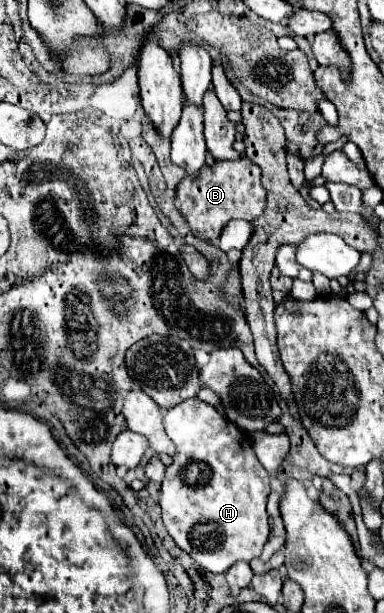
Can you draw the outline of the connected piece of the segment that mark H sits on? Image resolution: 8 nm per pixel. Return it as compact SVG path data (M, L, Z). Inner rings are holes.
M188 399L180 405L164 411L166 435L176 445L176 455L166 467L166 475L160 487L160 507L162 521L170 537L180 549L184 549L200 567L210 573L226 573L236 561L252 561L260 557L262 547L270 533L270 521L266 513L266 499L270 493L270 475L256 459L250 439L232 425L216 407L200 401Z

